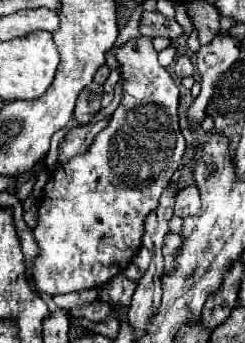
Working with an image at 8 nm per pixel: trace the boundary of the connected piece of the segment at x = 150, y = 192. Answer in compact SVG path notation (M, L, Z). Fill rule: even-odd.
M141 35L113 47L123 77L121 103L89 151L69 159L67 163L57 163L49 183L43 187L43 197L37 211L37 229L33 231L41 249L41 257L35 259L33 269L33 281L39 291L61 295L93 289L119 275L123 271L123 263L127 269L141 247L145 217L157 207L163 189L169 185L173 173L181 165L181 155L185 153L185 137L179 131L177 115L179 87L173 75L159 65L157 51L153 49L151 41L151 37Z

